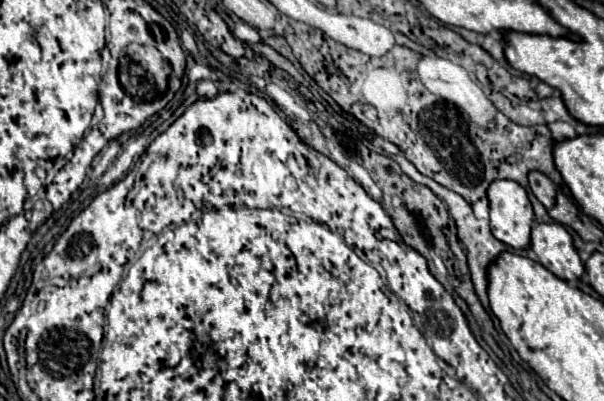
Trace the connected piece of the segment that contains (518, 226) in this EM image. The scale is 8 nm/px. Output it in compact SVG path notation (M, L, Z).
M496 180L488 188L488 200L494 238L514 250L526 250L534 222L534 210L526 190L514 180Z

